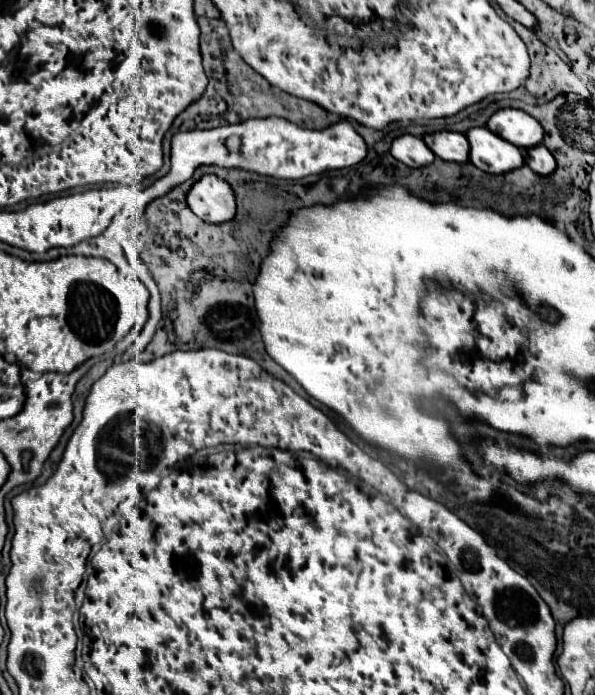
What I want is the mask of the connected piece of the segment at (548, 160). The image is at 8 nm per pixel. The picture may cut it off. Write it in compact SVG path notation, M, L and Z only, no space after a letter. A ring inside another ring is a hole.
M539 144L535 148L529 148L529 150L523 150L523 156L525 156L525 164L539 176L549 176L555 172L555 158L551 156L551 152Z

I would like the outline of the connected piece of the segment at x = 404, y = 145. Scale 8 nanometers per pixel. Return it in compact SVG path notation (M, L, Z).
M399 136L391 146L393 158L403 162L409 168L423 168L433 162L433 152L427 148L427 144L417 136Z

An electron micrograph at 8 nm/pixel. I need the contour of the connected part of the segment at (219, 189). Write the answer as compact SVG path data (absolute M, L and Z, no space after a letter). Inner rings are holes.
M203 176L187 196L187 204L195 216L209 224L223 224L235 216L235 198L231 186L213 176Z

